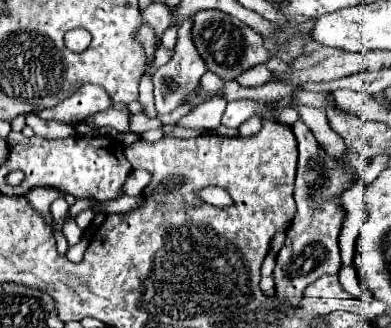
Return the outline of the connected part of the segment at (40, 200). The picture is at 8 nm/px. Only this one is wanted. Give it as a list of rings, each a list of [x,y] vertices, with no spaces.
[[[38,186],[38,188],[32,188],[28,194],[26,194],[26,198],[32,202],[32,206],[34,208],[38,208],[38,212],[44,212],[44,216],[50,220],[52,216],[50,216],[50,212],[48,212],[48,208],[50,208],[50,204],[58,198],[58,196],[64,196],[64,192],[56,192],[54,188],[48,188],[48,186]]]

